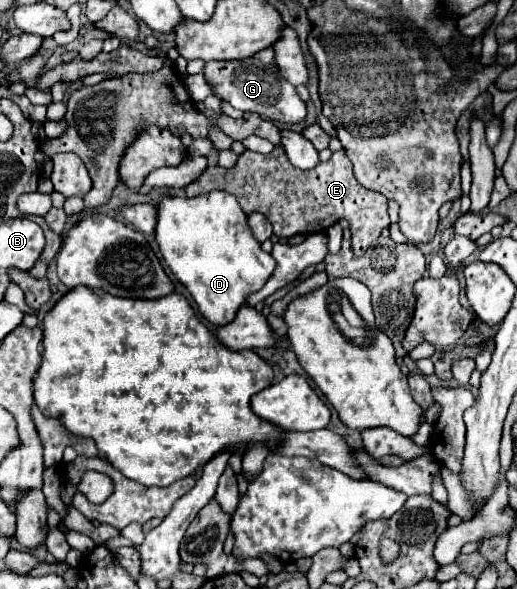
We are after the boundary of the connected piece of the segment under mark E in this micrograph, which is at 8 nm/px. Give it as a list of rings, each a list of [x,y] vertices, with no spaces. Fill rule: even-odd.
[[[275,146],[275,150],[269,154],[245,150],[233,168],[205,168],[205,172],[185,188],[187,196],[211,190],[225,190],[229,194],[235,194],[241,210],[247,214],[265,214],[279,238],[325,232],[339,220],[347,220],[355,256],[363,256],[369,244],[381,236],[381,230],[391,224],[387,214],[387,198],[359,184],[345,150],[333,152],[329,162],[319,162],[311,170],[295,168],[279,146]]]

